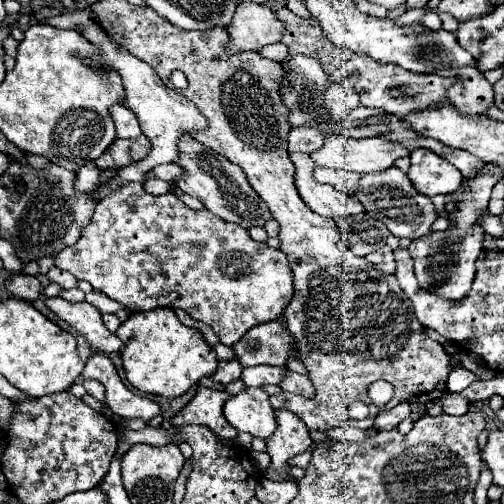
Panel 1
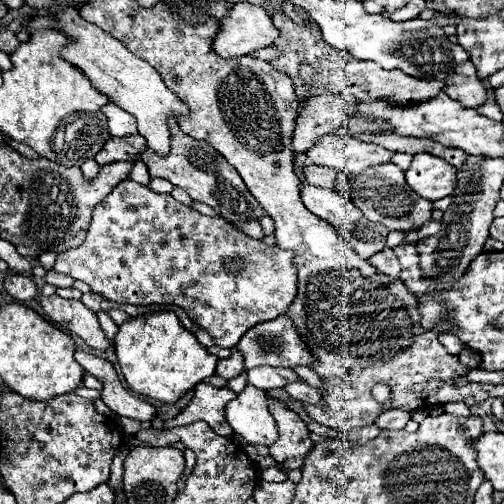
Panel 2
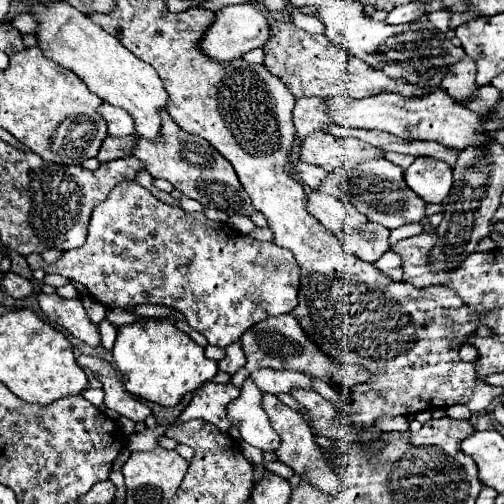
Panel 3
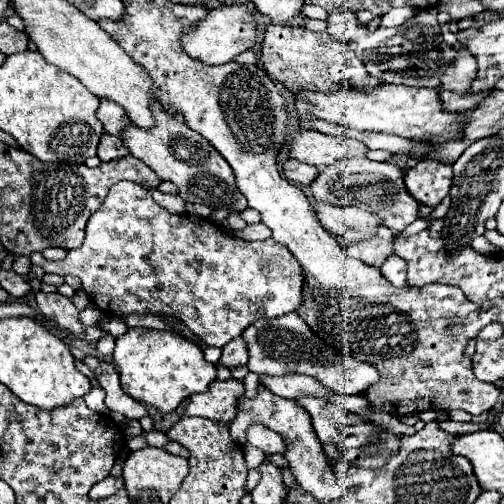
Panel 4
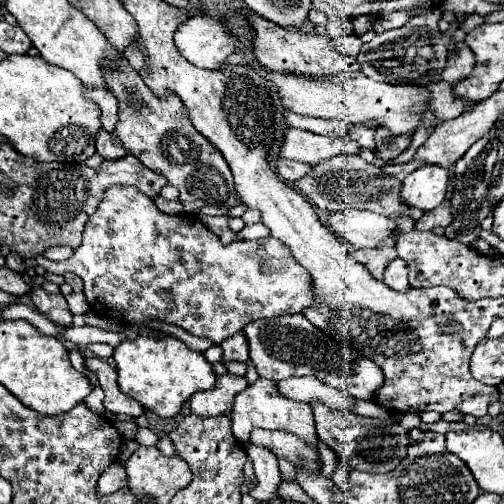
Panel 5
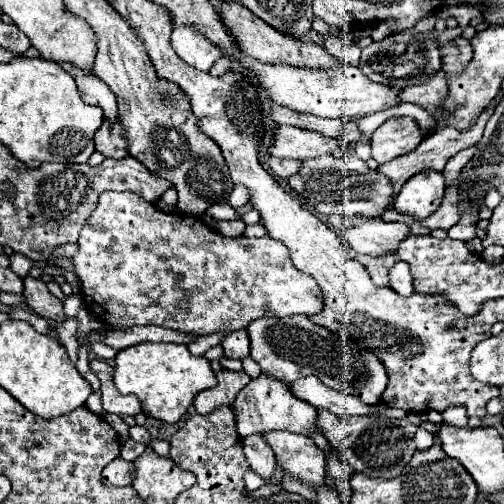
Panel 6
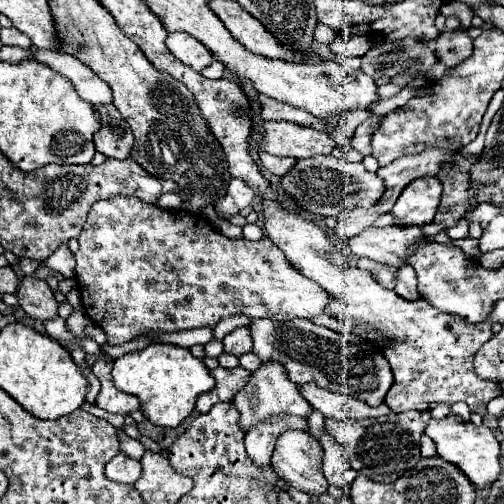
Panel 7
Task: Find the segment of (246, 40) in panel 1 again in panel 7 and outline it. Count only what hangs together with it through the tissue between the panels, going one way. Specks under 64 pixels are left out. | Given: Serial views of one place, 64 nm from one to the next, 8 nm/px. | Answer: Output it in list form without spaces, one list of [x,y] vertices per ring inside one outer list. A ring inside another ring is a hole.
[[[186,32],[168,34],[166,46],[180,62],[194,70],[202,70],[208,64],[212,64],[212,54],[198,40],[192,40]]]

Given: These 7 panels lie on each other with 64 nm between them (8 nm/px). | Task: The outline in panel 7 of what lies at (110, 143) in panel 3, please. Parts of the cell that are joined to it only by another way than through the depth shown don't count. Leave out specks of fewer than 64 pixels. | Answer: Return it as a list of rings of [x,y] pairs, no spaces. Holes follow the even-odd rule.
[[[96,104],[94,110],[100,116],[100,130],[94,134],[94,146],[98,152],[102,152],[108,158],[124,160],[130,156],[130,150],[134,146],[134,134],[122,114],[116,110],[116,106],[108,104]]]

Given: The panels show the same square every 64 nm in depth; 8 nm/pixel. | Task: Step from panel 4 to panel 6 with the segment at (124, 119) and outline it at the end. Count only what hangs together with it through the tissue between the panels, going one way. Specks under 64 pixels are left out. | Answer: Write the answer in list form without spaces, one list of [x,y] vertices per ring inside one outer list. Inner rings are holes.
[[[62,62],[62,68],[76,80],[80,98],[86,104],[100,106],[108,120],[114,120],[118,116],[116,98],[114,98],[112,90],[104,82],[100,82],[100,78],[96,78],[94,74],[86,74],[82,68],[78,68],[78,66],[70,64],[70,62]]]

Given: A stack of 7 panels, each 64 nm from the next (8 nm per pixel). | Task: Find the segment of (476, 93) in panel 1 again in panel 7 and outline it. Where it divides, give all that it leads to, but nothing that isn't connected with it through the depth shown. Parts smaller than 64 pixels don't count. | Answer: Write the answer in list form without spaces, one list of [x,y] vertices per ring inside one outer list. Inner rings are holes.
[[[460,26],[456,30],[442,30],[436,38],[436,56],[448,68],[460,64],[472,54],[472,38],[466,36],[466,30]]]

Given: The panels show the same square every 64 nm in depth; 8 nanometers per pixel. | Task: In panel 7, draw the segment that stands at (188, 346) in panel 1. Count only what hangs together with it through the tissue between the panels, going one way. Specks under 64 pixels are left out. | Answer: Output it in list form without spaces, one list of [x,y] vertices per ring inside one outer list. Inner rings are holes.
[[[150,344],[142,352],[126,354],[126,356],[122,356],[122,358],[118,358],[114,362],[114,372],[112,374],[114,374],[116,388],[126,392],[126,394],[134,394],[140,400],[142,414],[154,426],[160,426],[160,428],[176,428],[176,426],[180,426],[192,414],[192,410],[196,406],[196,398],[202,392],[208,392],[216,384],[214,378],[210,376],[210,370],[204,366],[202,360],[194,358],[188,348],[180,348],[180,346],[174,346],[174,344]]]

